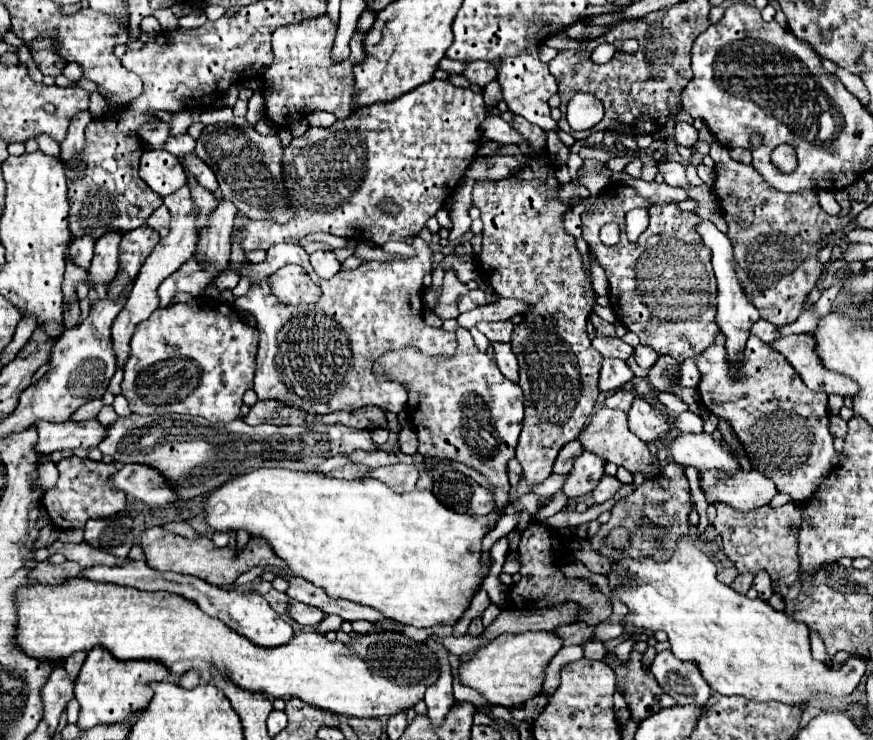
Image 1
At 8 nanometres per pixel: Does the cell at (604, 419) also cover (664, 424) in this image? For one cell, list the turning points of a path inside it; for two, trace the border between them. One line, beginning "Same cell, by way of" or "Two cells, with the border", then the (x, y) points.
Two cells, with the border (627, 412), (627, 422), (630, 431), (632, 431), (634, 435), (637, 435), (643, 442), (646, 442), (648, 444)

